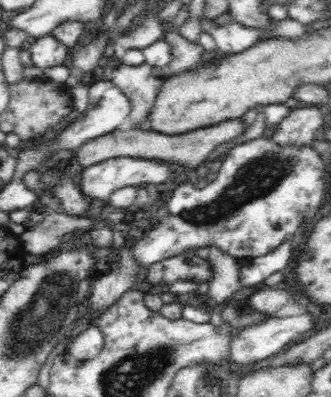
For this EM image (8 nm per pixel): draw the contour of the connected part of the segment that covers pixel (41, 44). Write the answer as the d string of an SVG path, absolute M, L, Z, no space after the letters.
M52 34L31 40L29 47L32 66L42 70L64 65L66 56L70 56L71 50L62 45L62 42L54 38Z

